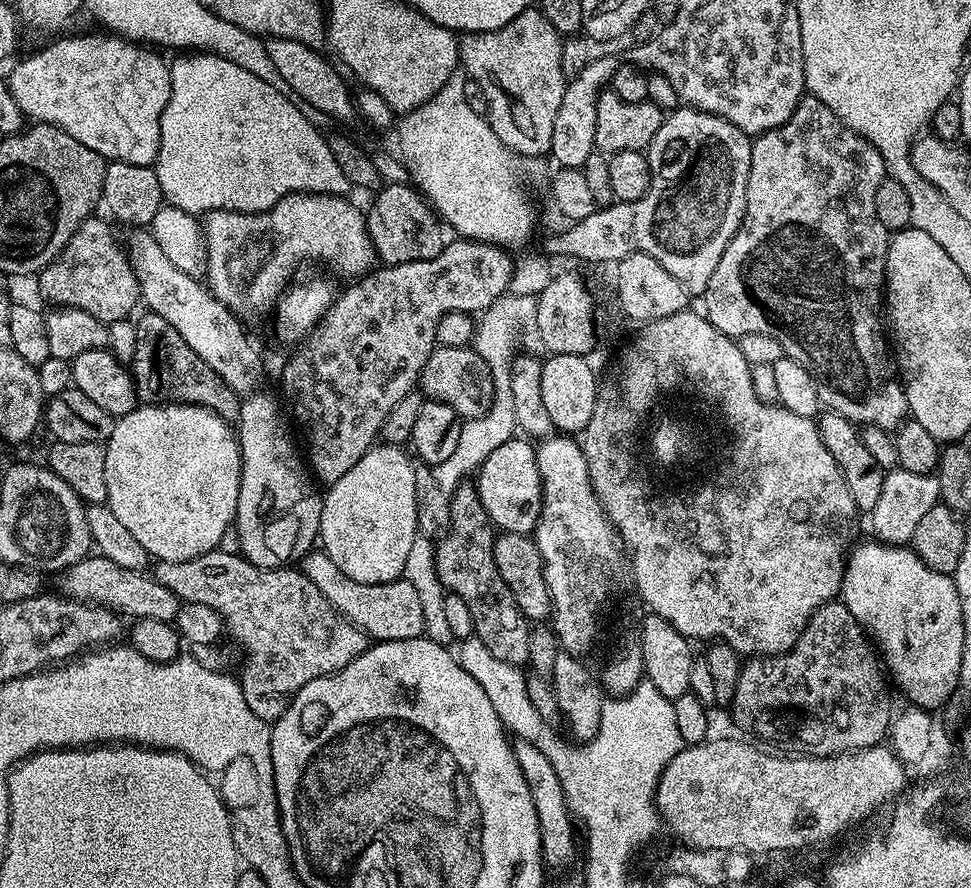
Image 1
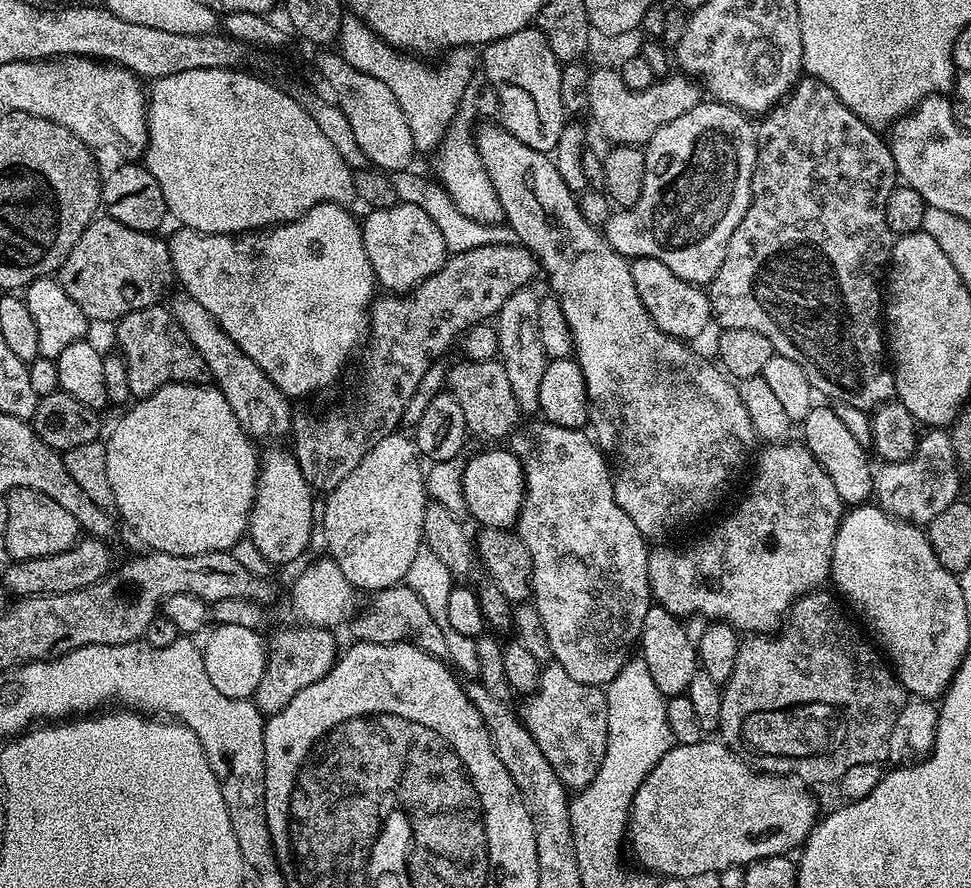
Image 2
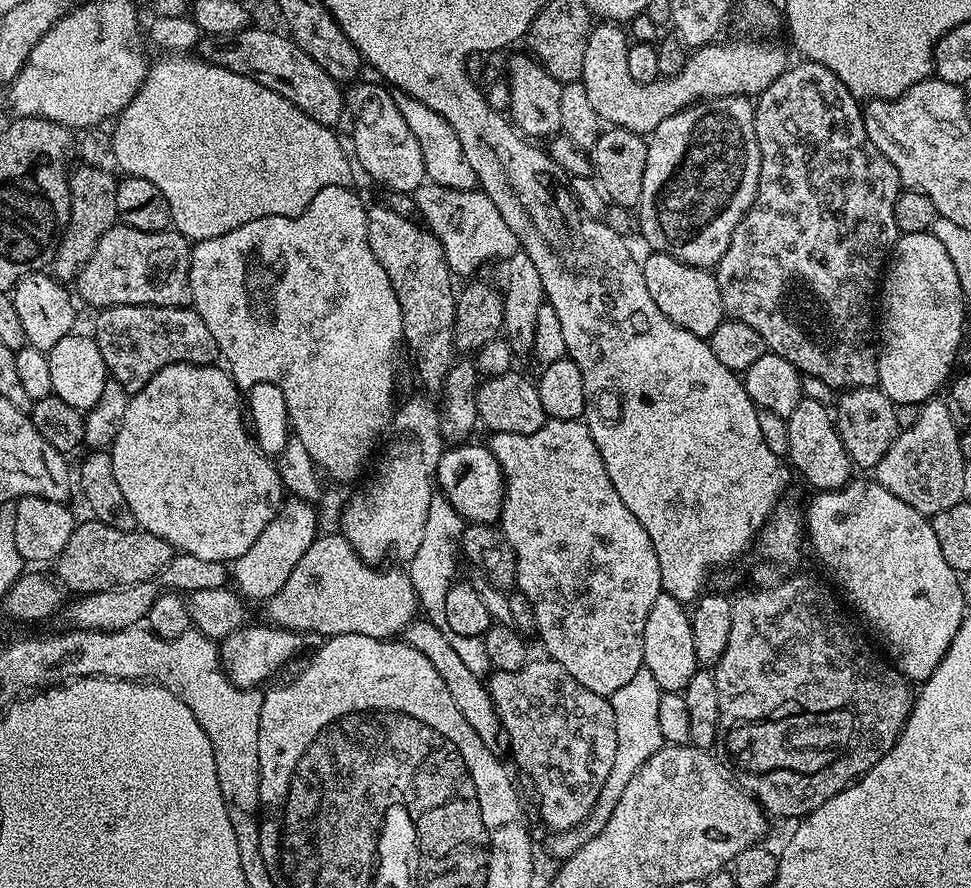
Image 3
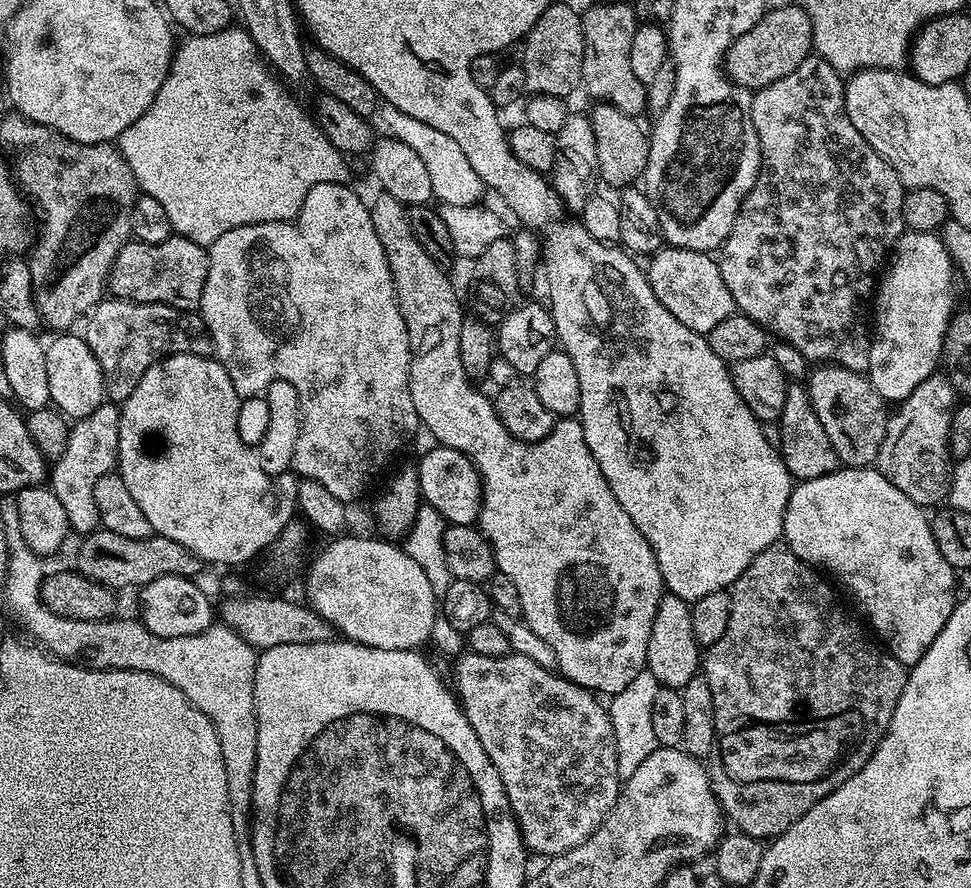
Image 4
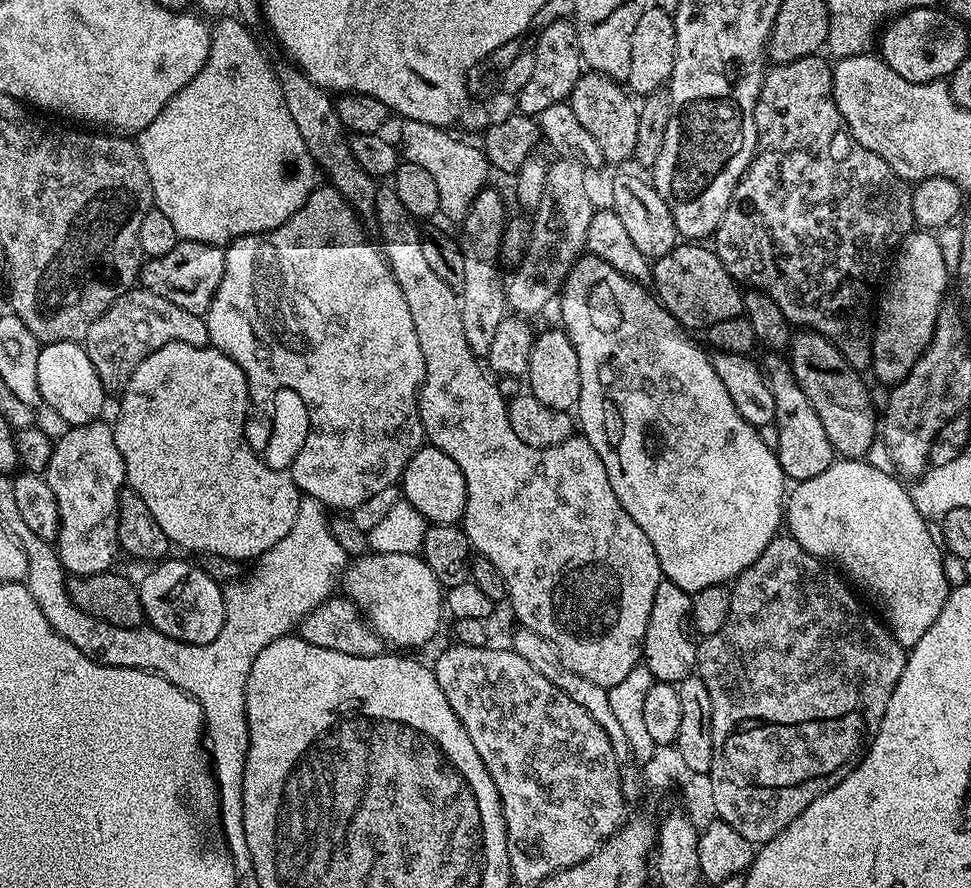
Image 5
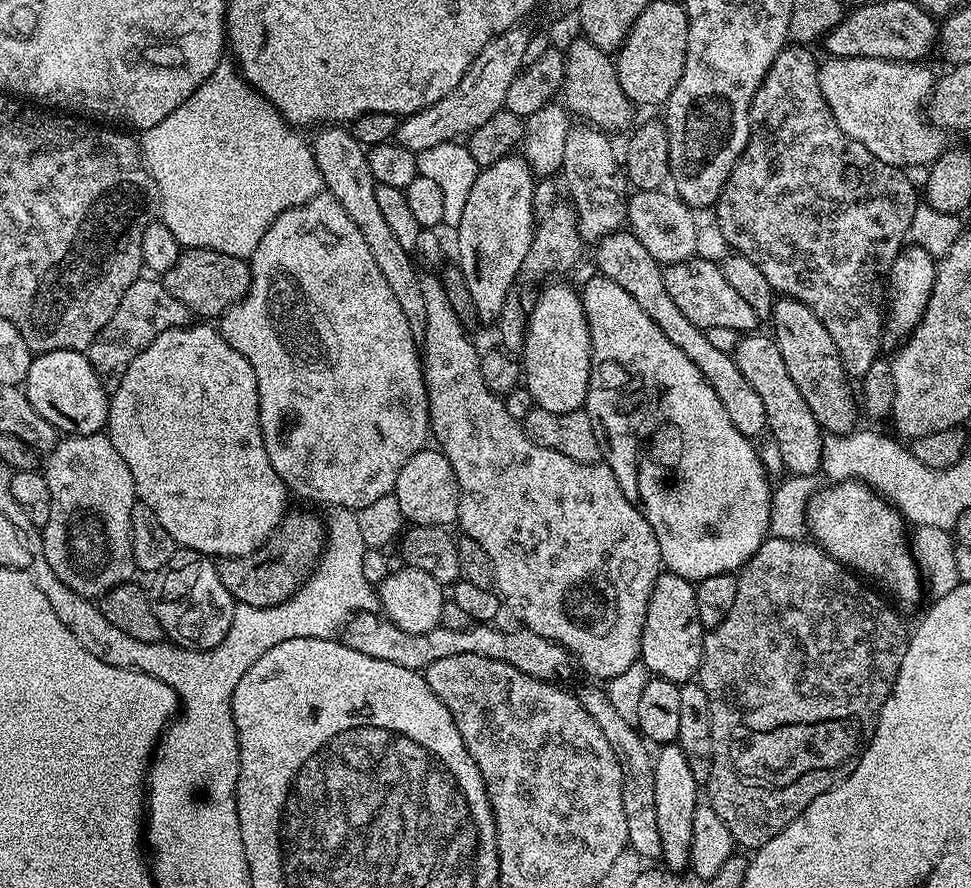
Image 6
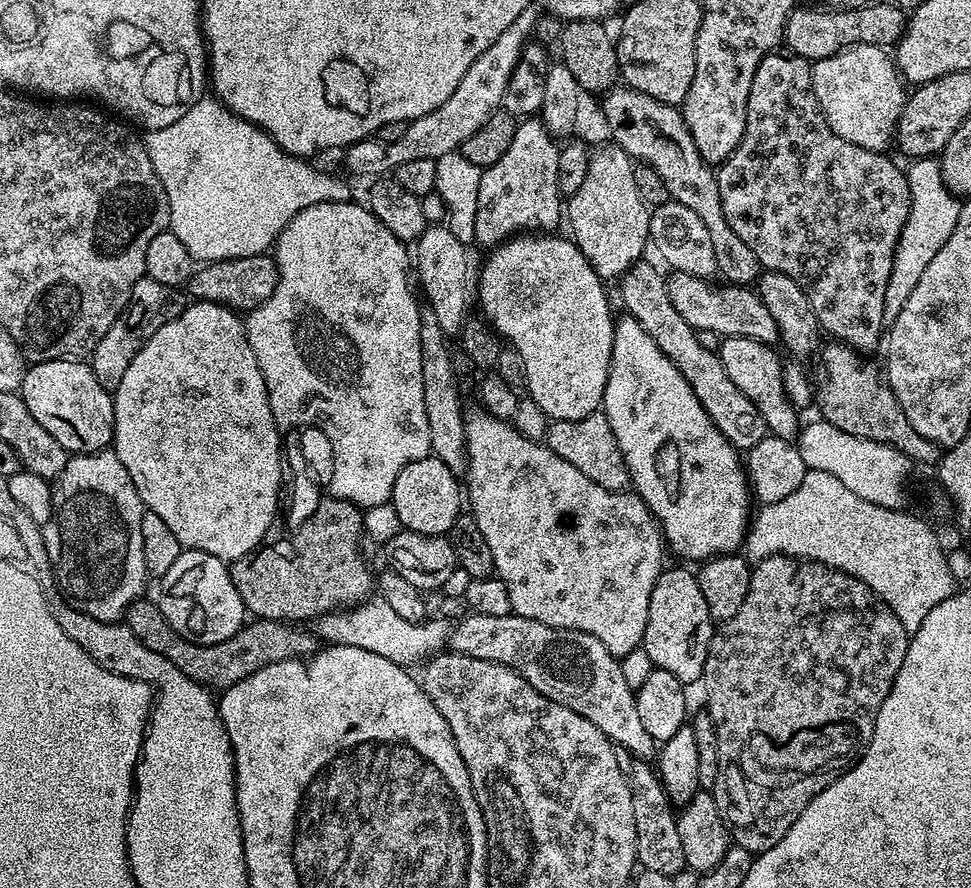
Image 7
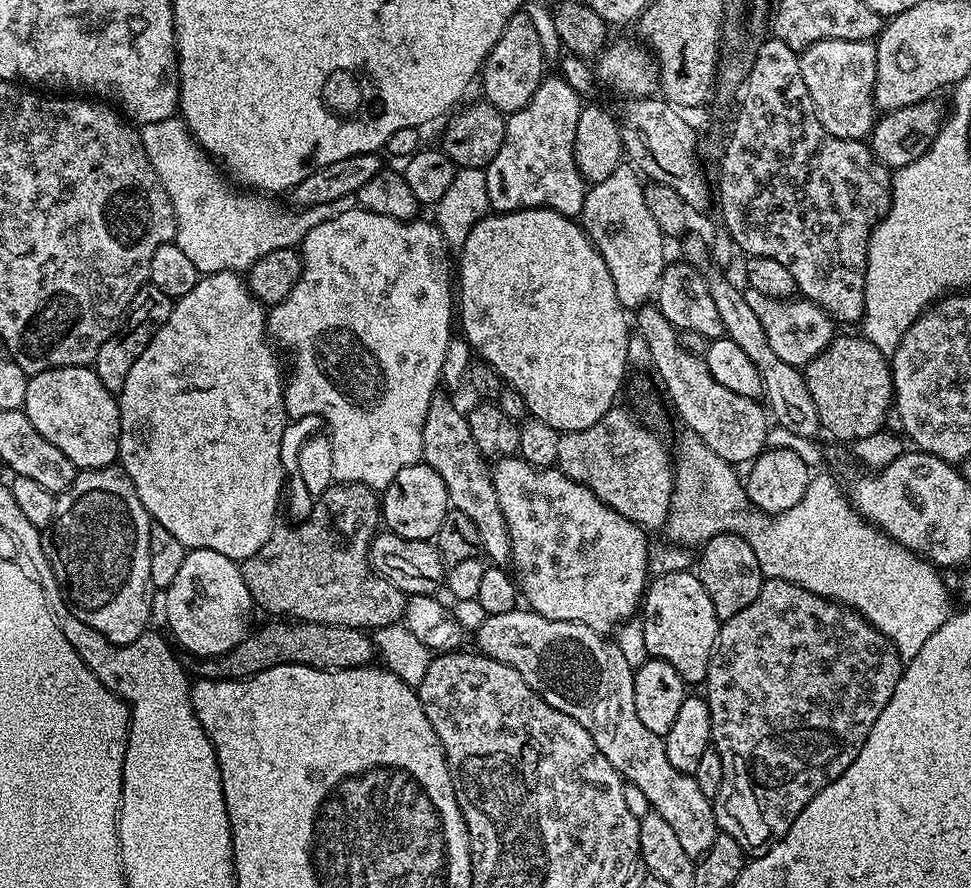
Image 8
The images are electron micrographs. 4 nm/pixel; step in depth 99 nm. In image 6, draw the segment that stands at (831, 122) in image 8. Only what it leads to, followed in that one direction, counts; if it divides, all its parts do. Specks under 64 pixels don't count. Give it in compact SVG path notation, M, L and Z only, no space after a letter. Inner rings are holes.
M857 56L825 61L820 64L822 98L826 98L840 129L862 142L870 154L895 168L913 170L919 164L931 164L949 147L944 129L935 128L926 115L928 98L938 79L927 63Z

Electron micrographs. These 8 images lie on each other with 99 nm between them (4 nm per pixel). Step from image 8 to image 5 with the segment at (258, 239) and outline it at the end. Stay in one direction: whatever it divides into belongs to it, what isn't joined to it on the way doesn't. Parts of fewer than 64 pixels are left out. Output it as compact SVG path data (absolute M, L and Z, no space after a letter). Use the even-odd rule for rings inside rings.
M233 18L233 20L220 20L217 24L211 25L212 30L212 41L210 42L210 50L208 51L208 57L206 58L202 70L198 70L198 74L194 74L194 78L190 82L186 82L186 86L182 86L182 90L178 90L178 94L174 94L170 98L168 105L154 118L154 122L150 122L150 126L146 126L141 132L135 137L134 143L136 149L140 151L140 157L146 168L146 174L150 178L150 186L152 187L152 198L154 201L154 207L159 210L162 214L166 214L166 218L170 218L170 223L173 224L174 230L176 231L177 237L180 240L197 240L203 244L214 244L217 246L227 245L229 242L236 239L238 236L249 236L250 234L258 234L259 232L269 232L274 230L278 226L282 226L287 220L294 215L299 208L310 198L310 194L318 186L318 169L316 167L316 159L310 154L310 150L306 150L306 142L302 142L302 134L298 134L298 126L294 126L294 118L290 118L290 110L286 106L286 98L282 94L282 86L278 82L276 77L276 68L274 64L264 57L264 52L260 49L260 44L251 36L249 25L245 24L243 20L239 18Z

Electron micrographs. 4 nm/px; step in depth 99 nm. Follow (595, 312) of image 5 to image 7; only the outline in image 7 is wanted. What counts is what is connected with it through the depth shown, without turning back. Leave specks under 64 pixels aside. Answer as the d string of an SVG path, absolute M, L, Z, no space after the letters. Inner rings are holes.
M624 314L615 321L612 361L606 378L602 411L614 432L618 450L622 450L628 479L635 495L648 507L666 541L680 556L703 562L714 556L726 556L745 543L750 527L749 478L742 467L741 453L714 426L710 414L698 402L690 382L682 378L678 366L658 350L658 342L638 326L633 316Z

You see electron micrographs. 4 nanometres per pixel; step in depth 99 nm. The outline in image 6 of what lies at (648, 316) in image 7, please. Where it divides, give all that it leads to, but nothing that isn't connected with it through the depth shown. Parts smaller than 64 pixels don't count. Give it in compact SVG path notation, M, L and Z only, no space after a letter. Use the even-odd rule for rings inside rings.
M628 230L605 236L595 248L599 275L618 282L618 286L622 286L626 294L630 294L630 298L634 298L634 302L638 302L638 306L642 306L642 310L646 310L646 314L654 318L666 338L670 338L670 342L674 342L674 346L678 346L678 350L682 350L682 354L686 354L686 358L690 358L690 362L694 362L694 366L702 370L702 378L706 378L706 382L714 386L714 394L722 398L722 406L726 406L730 422L734 422L734 426L738 426L738 430L742 430L742 434L749 438L755 438L765 431L768 423L762 398L758 398L758 393L750 386L750 382L746 382L742 370L738 370L735 355L710 346L710 338L706 338L704 329L694 326L694 322L690 322L690 318L686 318L686 314L682 314L682 310L674 306L674 301L666 290L664 268L652 257L650 250L646 250L646 246L642 246L642 242L638 242L638 238Z

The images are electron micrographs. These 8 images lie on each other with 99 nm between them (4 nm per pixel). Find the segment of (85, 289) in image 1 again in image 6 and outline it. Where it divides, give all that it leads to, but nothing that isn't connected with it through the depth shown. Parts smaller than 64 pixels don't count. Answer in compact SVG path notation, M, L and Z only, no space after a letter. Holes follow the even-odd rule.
M205 248L181 251L178 262L174 262L174 266L170 266L170 270L162 274L166 290L170 290L170 294L178 298L178 302L182 302L182 306L186 306L200 318L223 316L248 293L251 281L252 269L245 257L222 254L218 250Z

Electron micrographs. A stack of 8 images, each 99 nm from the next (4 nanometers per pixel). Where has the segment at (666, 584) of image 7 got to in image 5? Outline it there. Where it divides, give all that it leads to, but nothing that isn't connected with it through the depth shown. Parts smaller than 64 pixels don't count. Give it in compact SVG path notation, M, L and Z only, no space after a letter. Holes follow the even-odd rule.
M661 579L654 594L654 606L650 610L650 622L646 626L642 662L650 670L653 681L679 685L681 680L693 675L696 666L698 640L692 626L692 597L682 586Z

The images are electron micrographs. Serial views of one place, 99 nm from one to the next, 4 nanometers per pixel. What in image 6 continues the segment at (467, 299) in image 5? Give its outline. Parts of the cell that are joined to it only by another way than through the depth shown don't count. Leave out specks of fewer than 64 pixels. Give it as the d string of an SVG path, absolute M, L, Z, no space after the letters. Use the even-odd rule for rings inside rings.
M513 154L502 158L498 162L494 162L489 168L481 168L478 178L474 178L474 186L470 189L470 195L466 206L462 209L462 222L458 222L458 226L454 229L454 236L456 236L456 260L455 263L460 269L462 278L466 282L466 290L470 290L470 298L472 299L472 311L477 321L490 325L500 319L502 314L503 304L507 302L509 296L513 295L514 288L512 283L518 280L521 275L521 268L526 259L526 254L530 251L530 244L534 242L535 230L538 223L538 205L536 203L536 181L537 177L534 175L531 166L524 159L523 155Z

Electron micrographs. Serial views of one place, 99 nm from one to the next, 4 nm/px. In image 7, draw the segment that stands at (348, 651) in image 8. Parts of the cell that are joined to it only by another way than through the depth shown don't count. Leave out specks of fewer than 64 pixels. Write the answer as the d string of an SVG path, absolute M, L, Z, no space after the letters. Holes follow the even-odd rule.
M141 598L133 600L126 613L126 626L139 638L142 646L154 650L154 654L162 654L182 674L199 684L203 684L209 690L223 690L242 682L242 678L250 678L262 666L268 666L282 660L302 660L313 656L318 650L318 637L315 631L297 626L292 622L283 620L253 619L245 623L237 630L236 635L226 638L222 642L214 642L213 645L199 644L190 641L186 637L178 635L171 628L170 622L160 613L155 599Z

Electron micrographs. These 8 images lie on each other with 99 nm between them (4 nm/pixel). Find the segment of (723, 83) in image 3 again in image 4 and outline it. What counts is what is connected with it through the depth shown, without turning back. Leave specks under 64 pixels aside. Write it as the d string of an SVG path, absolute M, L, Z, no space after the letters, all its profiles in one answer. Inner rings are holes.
M796 2L775 8L765 12L764 17L742 34L742 38L735 40L724 54L724 71L730 80L743 88L755 90L770 86L770 82L778 82L786 78L786 74L794 74L804 59L813 55L812 23L806 10ZM596 4L583 9L584 61L582 88L593 96L593 101L613 104L626 114L639 117L648 106L648 90L630 66L630 38L638 26L636 12L628 4Z

